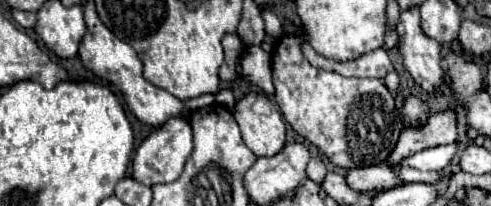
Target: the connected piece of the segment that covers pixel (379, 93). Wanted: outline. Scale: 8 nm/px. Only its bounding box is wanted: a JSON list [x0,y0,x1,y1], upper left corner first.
[273,35,401,169]

